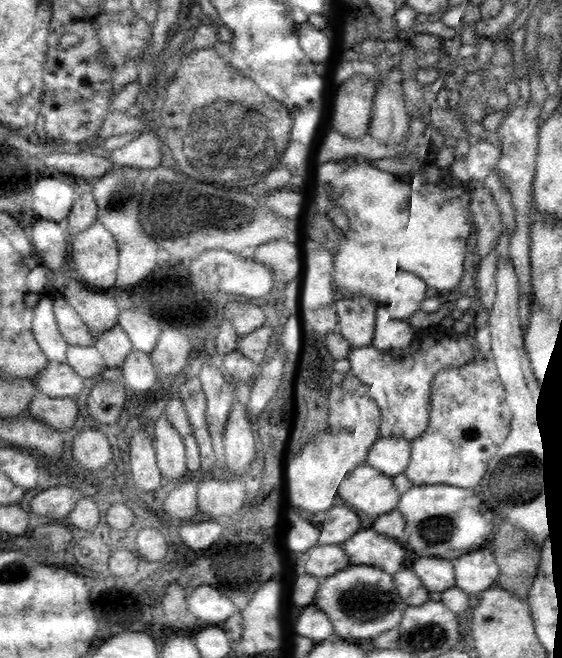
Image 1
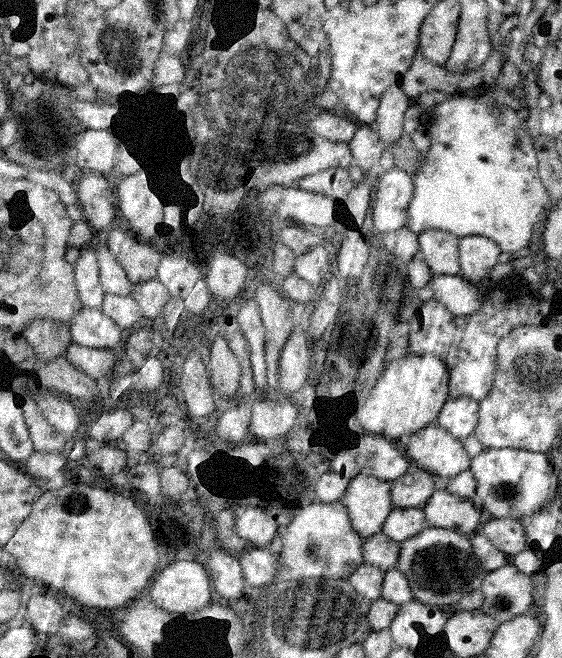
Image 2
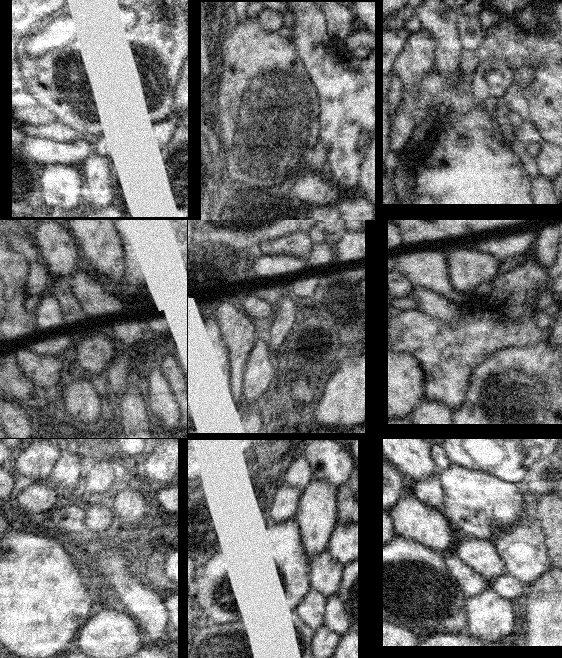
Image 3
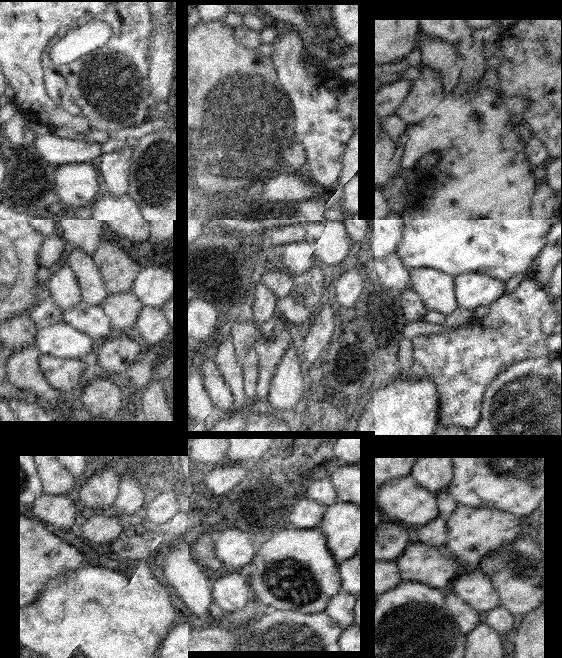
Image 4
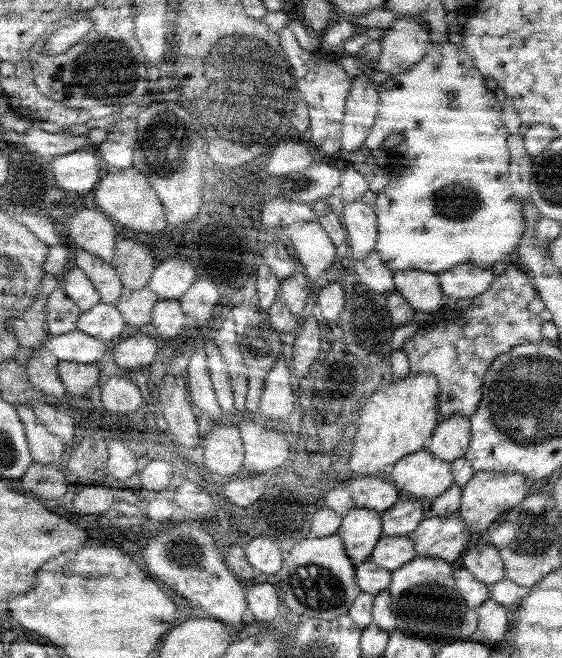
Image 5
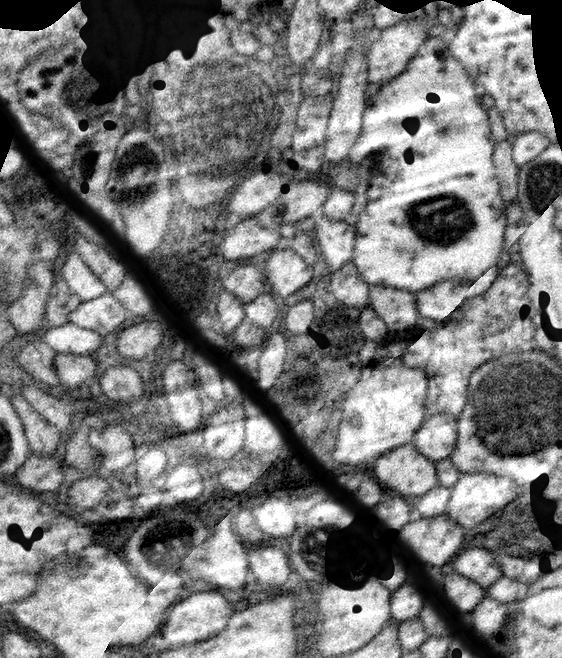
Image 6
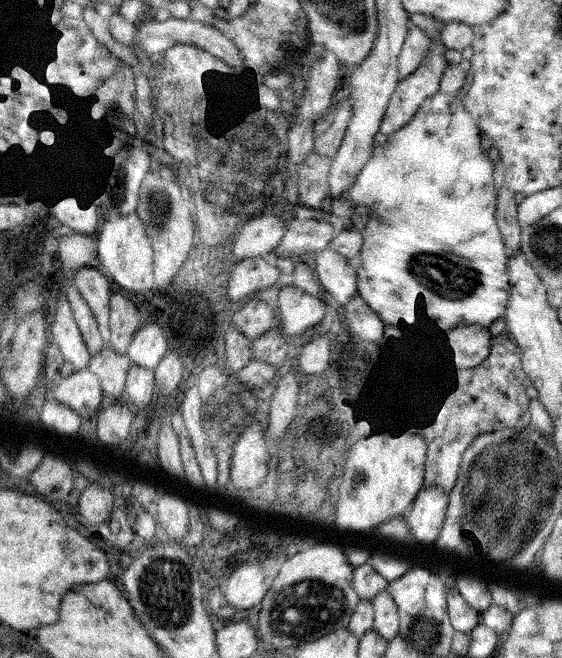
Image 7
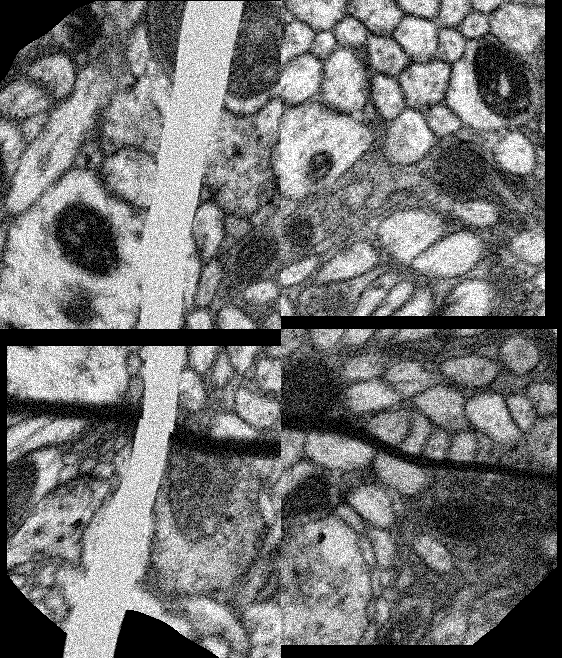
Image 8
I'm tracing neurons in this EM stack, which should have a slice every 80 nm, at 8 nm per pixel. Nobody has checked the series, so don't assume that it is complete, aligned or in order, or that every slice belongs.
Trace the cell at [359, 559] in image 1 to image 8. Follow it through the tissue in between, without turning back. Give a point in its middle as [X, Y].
[371, 0]

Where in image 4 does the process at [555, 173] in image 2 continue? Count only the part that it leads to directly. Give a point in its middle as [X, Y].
[542, 206]

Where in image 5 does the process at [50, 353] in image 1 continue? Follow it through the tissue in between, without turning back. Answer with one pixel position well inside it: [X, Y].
[77, 288]

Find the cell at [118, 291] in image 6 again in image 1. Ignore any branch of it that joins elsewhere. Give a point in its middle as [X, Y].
[113, 345]

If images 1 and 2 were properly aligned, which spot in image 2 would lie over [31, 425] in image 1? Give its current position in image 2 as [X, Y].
[72, 378]

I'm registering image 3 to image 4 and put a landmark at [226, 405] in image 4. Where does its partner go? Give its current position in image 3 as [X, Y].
[172, 417]

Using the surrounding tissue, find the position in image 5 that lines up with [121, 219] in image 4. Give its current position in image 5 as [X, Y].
[130, 200]

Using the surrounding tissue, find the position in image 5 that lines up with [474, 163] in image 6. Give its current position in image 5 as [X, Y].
[488, 147]

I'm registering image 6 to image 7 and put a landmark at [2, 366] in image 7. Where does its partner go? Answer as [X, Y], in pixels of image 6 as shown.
[2, 299]

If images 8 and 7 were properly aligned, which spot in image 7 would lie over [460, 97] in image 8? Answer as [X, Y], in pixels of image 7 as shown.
[326, 554]

